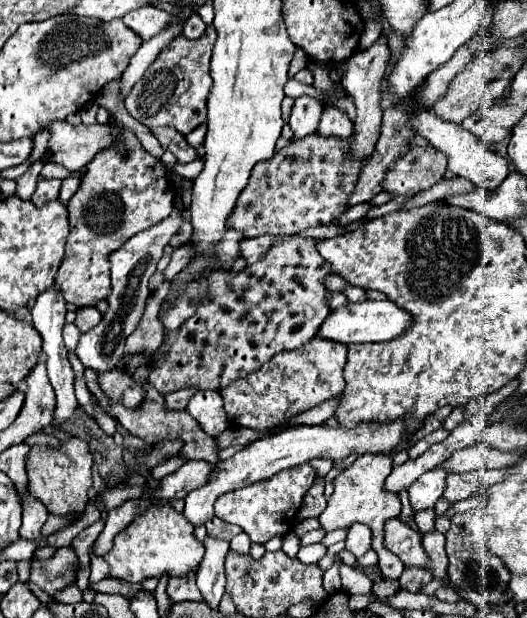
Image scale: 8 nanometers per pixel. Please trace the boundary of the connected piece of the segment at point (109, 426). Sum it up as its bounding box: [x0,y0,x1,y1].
[92,394,117,436]

